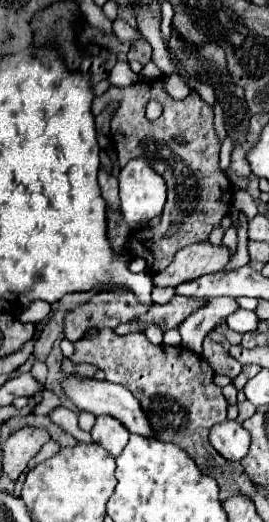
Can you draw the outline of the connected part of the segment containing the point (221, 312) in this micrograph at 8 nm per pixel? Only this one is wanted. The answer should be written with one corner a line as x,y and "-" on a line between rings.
215,297
209,299
209,304
193,312
185,322
177,326
183,344
187,350
201,354
201,344
205,334
209,334
217,324
225,322
225,318
237,310
237,302
231,297

